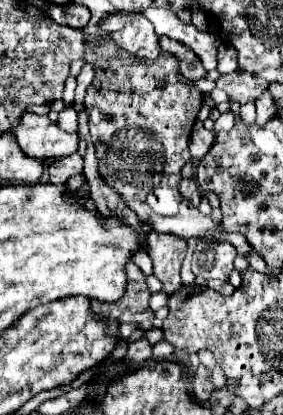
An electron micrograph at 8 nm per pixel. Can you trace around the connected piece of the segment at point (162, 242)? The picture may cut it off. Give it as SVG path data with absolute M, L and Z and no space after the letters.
M150 232L148 256L154 262L154 276L162 282L164 292L174 294L182 286L180 266L186 256L186 240L172 234Z

